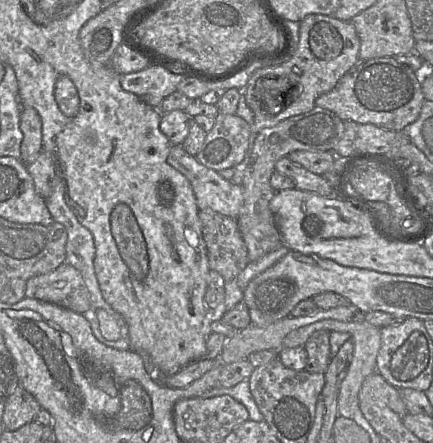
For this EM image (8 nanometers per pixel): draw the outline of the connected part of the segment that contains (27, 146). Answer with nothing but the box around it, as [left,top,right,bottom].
[20,106,43,164]

